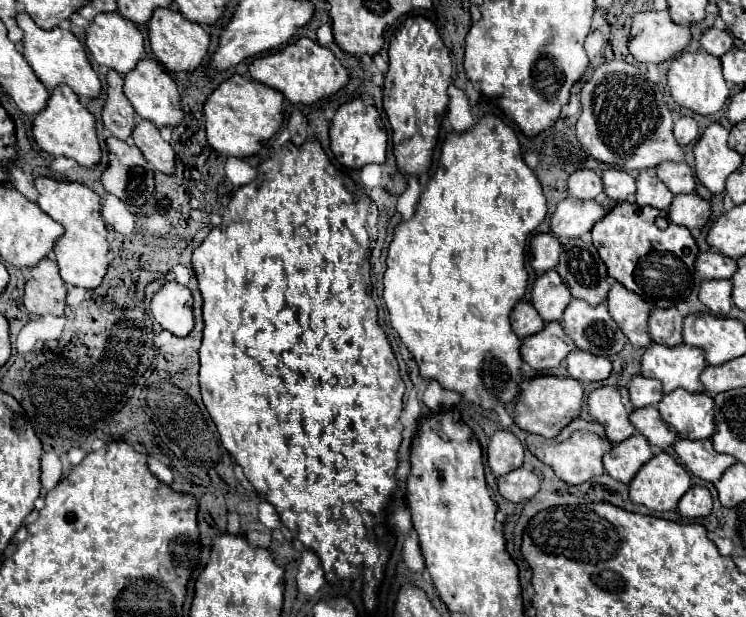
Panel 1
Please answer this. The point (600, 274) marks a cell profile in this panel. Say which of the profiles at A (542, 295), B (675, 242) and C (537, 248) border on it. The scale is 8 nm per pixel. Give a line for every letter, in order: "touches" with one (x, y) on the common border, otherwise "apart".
A: touches (564, 282)
B: touches (601, 258)
C: touches (558, 257)

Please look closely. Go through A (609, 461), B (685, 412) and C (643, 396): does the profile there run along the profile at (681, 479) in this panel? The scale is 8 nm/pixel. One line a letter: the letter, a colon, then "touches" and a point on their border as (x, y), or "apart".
A: touches (640, 468)
B: apart
C: apart

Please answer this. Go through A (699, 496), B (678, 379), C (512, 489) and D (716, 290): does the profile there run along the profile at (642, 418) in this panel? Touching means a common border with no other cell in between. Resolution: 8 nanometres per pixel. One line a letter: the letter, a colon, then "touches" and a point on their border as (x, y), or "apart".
A: apart
B: apart
C: apart
D: apart

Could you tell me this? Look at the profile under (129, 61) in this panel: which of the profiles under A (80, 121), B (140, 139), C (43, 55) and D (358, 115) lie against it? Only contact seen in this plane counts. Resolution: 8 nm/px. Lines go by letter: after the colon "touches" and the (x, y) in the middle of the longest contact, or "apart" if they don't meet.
A: apart
B: apart
C: touches (88, 54)
D: apart

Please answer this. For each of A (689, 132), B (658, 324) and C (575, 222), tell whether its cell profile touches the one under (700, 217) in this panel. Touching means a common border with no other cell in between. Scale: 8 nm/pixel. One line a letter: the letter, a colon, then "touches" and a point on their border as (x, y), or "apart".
A: apart
B: apart
C: apart

